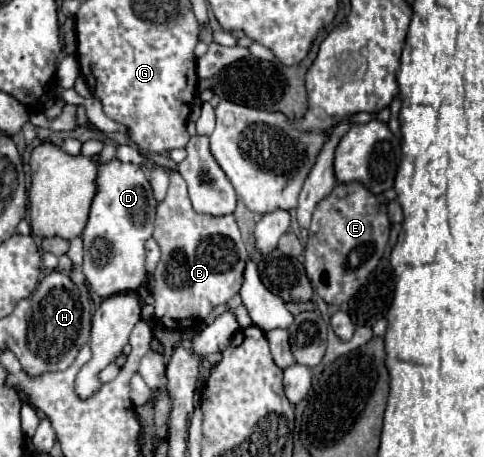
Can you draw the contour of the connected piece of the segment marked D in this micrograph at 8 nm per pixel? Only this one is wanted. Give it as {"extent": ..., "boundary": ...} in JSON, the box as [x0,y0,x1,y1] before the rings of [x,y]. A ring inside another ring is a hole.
{"extent":[83,160,157,298],"boundary":[[[111,160],[97,168],[99,190],[83,230],[83,274],[97,296],[109,298],[113,294],[137,292],[145,284],[145,242],[153,234],[157,202],[141,166]]]}

